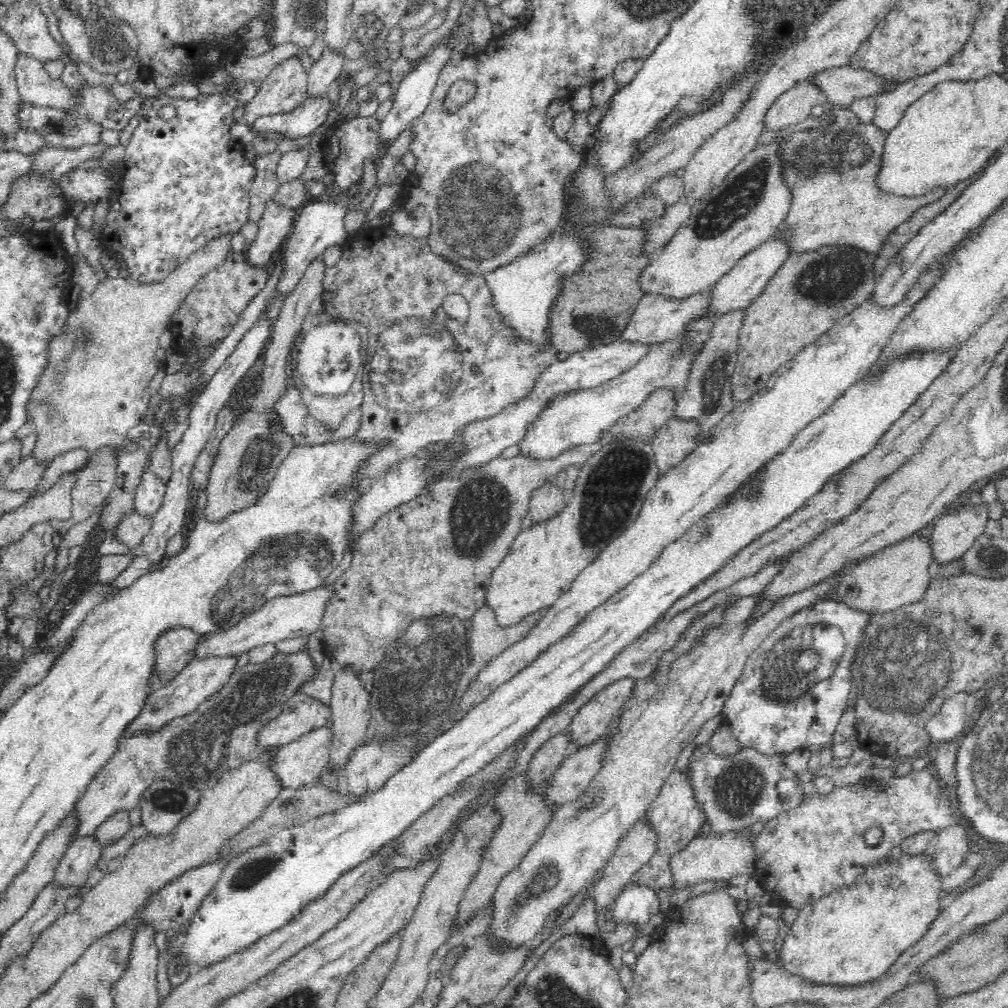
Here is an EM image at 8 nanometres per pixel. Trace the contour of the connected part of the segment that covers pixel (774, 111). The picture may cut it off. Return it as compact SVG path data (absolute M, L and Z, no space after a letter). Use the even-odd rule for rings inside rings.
M808 79L798 81L770 105L764 114L763 132L780 131L811 117L815 105L826 105L824 93Z

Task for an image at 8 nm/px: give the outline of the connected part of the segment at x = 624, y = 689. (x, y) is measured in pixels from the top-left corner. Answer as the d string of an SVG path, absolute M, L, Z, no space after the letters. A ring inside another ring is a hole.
M624 678L609 684L578 710L566 732L572 750L604 738L611 718L630 696L634 681Z

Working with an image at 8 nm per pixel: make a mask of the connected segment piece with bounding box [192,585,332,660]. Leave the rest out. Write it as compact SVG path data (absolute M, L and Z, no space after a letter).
M324 585L312 591L294 594L292 596L280 596L266 601L258 611L249 613L244 620L240 620L236 626L220 632L210 632L197 640L193 646L192 660L214 659L215 657L236 657L247 653L251 648L264 644L277 643L279 640L304 636L321 628L322 612L328 600L332 598L332 586Z

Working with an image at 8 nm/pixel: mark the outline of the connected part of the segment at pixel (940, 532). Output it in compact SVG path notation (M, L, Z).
M976 504L972 510L943 515L932 526L927 539L931 548L931 558L944 564L960 558L982 534L988 520L988 505Z

